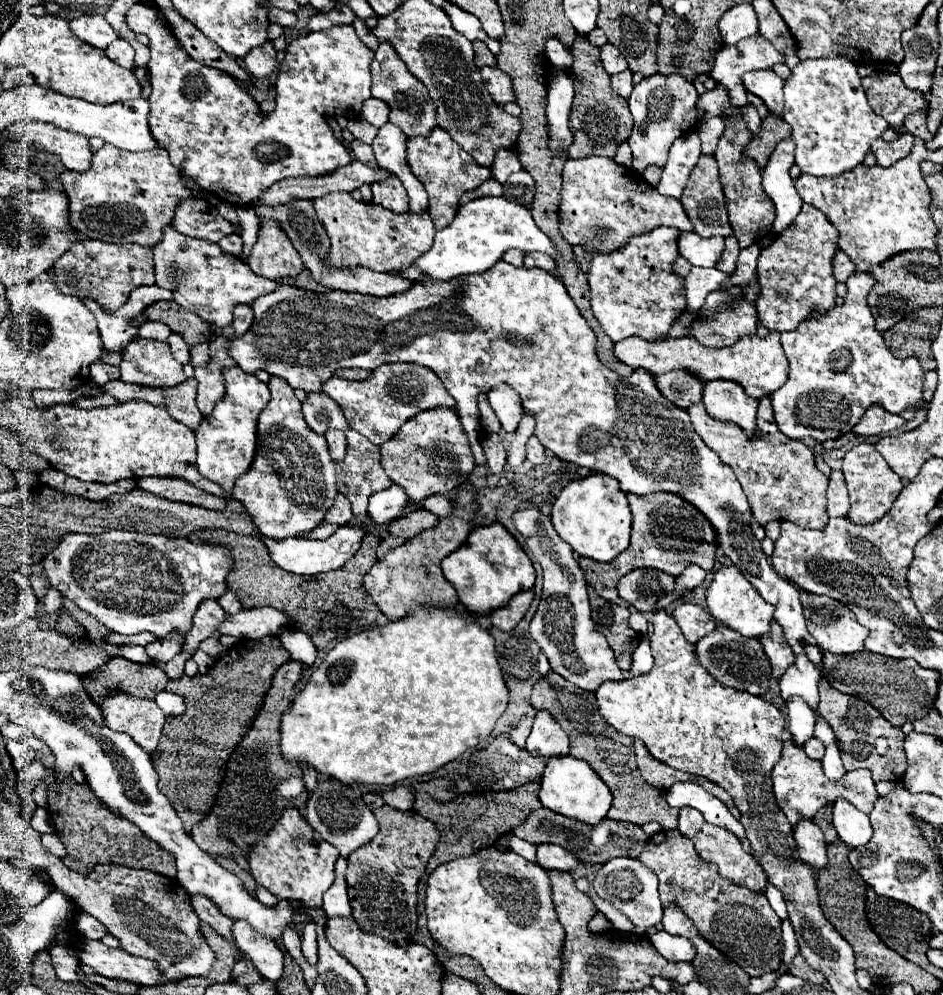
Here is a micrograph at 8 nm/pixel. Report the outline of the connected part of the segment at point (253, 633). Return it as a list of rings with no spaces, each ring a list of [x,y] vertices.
[[[271,606],[241,610],[233,616],[227,616],[219,626],[219,634],[229,634],[235,638],[261,640],[265,636],[277,636],[287,626],[285,614],[281,610],[273,610]]]

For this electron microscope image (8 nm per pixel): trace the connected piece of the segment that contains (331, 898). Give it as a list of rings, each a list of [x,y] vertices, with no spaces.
[[[339,858],[337,864],[335,864],[335,880],[323,896],[323,909],[329,918],[334,916],[349,918],[349,916],[353,916],[353,908],[351,908],[349,896],[347,896],[345,870],[347,870],[347,860]]]

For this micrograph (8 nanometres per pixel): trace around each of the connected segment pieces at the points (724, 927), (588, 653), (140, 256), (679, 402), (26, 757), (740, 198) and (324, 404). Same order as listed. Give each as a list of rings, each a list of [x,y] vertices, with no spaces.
[[[665,830],[651,836],[639,860],[657,874],[663,906],[671,902],[681,906],[701,930],[701,936],[737,962],[749,976],[761,976],[779,968],[783,958],[781,920],[769,906],[765,894],[723,880],[717,866],[701,862],[693,842],[679,830]]]
[[[529,506],[513,514],[513,524],[521,532],[529,552],[537,558],[543,568],[543,596],[537,612],[531,620],[529,632],[539,644],[541,652],[547,656],[551,670],[561,674],[571,684],[595,692],[605,680],[623,680],[635,674],[649,672],[653,667],[653,656],[648,638],[643,639],[633,652],[633,668],[623,672],[615,664],[613,650],[609,648],[603,634],[599,634],[591,620],[591,606],[587,596],[587,582],[583,570],[579,568],[573,548],[569,548],[551,524],[551,518],[541,512],[539,506]]]
[[[101,240],[73,244],[73,248],[53,264],[51,274],[57,278],[61,292],[77,298],[93,298],[107,312],[115,312],[121,304],[125,304],[133,288],[155,284],[151,248],[143,248],[139,244],[107,244]]]
[[[677,370],[673,374],[657,374],[657,386],[667,400],[683,410],[695,402],[701,402],[703,384],[685,370]]]
[[[7,742],[7,752],[11,754],[13,766],[17,770],[35,760],[35,750],[31,746],[27,746],[27,744],[21,744],[21,742]]]
[[[733,122],[733,128],[727,128],[723,138],[719,140],[719,146],[715,150],[715,160],[719,164],[719,174],[721,174],[721,184],[725,188],[725,198],[727,198],[727,212],[729,212],[729,222],[733,228],[735,238],[739,240],[741,248],[751,246],[753,242],[765,238],[767,232],[773,228],[775,220],[775,206],[767,198],[761,186],[761,172],[759,166],[753,160],[743,160],[741,152],[747,146],[747,142],[753,138],[753,134],[745,128],[743,122]]]
[[[325,392],[307,394],[307,400],[303,402],[303,416],[309,428],[315,430],[317,434],[325,434],[325,430],[329,428],[339,428],[339,430],[349,428],[341,408]]]

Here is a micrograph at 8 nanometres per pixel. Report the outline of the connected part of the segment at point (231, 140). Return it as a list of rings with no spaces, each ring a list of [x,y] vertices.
[[[139,2],[127,10],[125,22],[133,34],[145,34],[151,40],[151,134],[153,138],[157,138],[157,142],[165,146],[173,166],[193,178],[205,192],[217,196],[219,192],[229,192],[241,198],[229,200],[233,206],[247,206],[277,180],[331,174],[333,170],[351,162],[351,156],[347,154],[345,146],[341,146],[341,142],[335,138],[333,128],[327,122],[327,116],[337,114],[345,118],[355,118],[361,112],[363,102],[371,98],[369,66],[373,62],[373,50],[369,50],[357,38],[351,24],[331,26],[329,30],[301,36],[287,46],[287,54],[281,62],[279,76],[275,82],[277,108],[265,116],[259,110],[259,104],[237,82],[231,82],[231,76],[227,72],[195,62],[185,52],[185,48],[179,46],[177,38],[171,32],[171,24],[167,22],[161,8],[157,8],[155,4]]]

